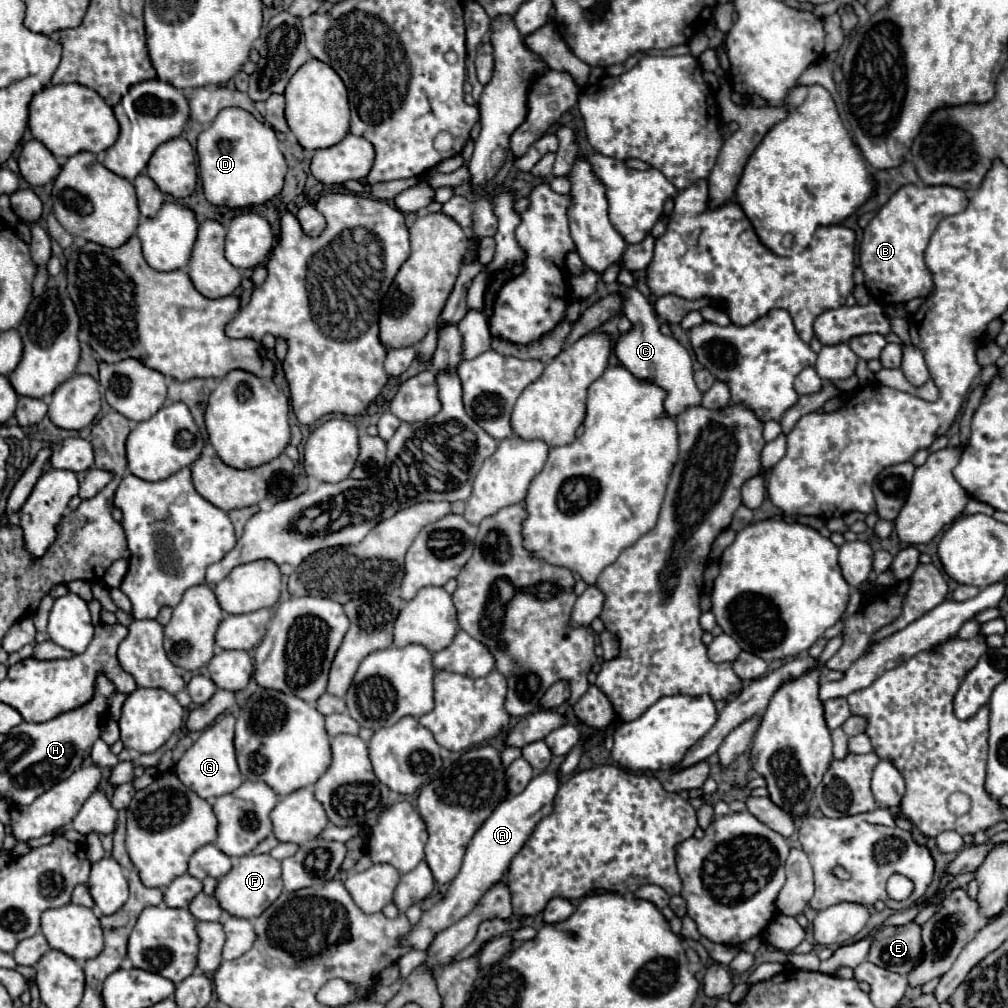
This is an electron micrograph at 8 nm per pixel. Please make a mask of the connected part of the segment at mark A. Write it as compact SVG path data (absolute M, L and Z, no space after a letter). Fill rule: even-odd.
M545 771L545 773L539 773L531 779L531 783L525 787L523 793L519 795L513 795L509 799L505 799L493 813L491 817L481 825L481 829L475 833L475 837L471 839L471 843L467 845L467 851L465 851L465 857L463 857L463 865L461 865L461 871L457 873L457 877L451 881L445 897L441 901L437 901L431 909L423 911L421 919L417 925L411 925L409 933L403 935L399 939L399 945L403 947L411 947L411 949L417 949L417 951L425 951L433 937L447 929L449 925L457 923L459 919L463 919L465 915L469 915L479 899L493 887L501 881L503 873L507 871L511 859L515 857L515 853L527 843L527 839L531 837L535 825L545 819L551 811L553 811L553 799L559 791L559 785L561 785L561 777L559 777L559 771Z

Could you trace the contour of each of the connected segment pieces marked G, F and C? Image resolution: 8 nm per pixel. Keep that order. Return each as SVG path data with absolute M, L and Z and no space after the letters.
M231 713L221 715L211 727L207 727L201 733L201 737L185 751L185 755L175 765L175 775L179 777L179 781L207 801L213 801L219 795L231 793L243 783L243 775L235 759L233 727L235 727L235 717Z
M263 853L263 855L241 857L239 863L219 881L219 885L215 889L215 897L227 913L231 913L235 917L251 919L251 917L259 917L281 895L281 891L283 891L281 863L277 859L273 859L271 855Z
M619 285L617 293L623 297L623 313L633 323L633 329L629 333L621 335L619 341L615 343L615 355L617 355L619 363L623 367L627 367L635 377L655 381L659 387L663 387L667 391L665 411L671 417L675 417L677 413L681 413L689 405L699 405L703 395L693 381L693 363L691 363L687 349L679 341L675 341L673 337L665 337L659 331L655 309L635 287Z

